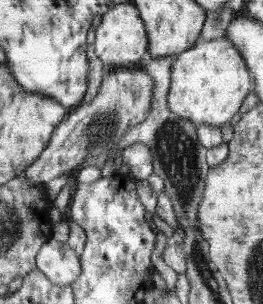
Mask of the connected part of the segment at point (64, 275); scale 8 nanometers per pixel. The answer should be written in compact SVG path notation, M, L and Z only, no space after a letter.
M51 237L36 255L36 267L55 285L70 285L82 272L80 256L69 247Z

